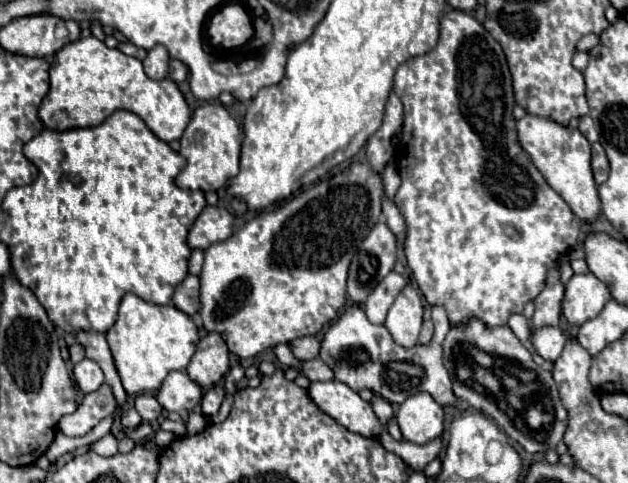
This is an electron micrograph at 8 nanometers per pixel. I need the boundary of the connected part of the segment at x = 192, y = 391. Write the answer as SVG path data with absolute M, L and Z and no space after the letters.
M170 372L156 396L168 412L178 412L182 418L200 402L202 388L186 372Z

